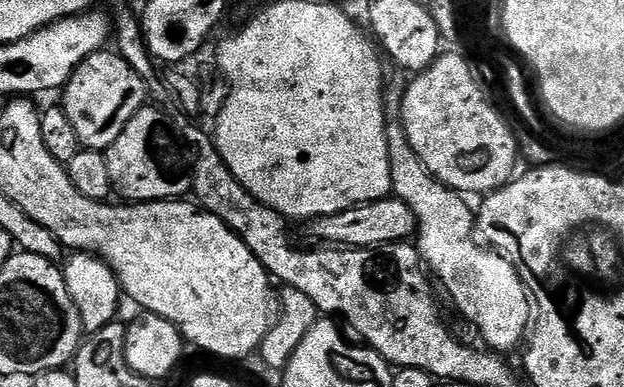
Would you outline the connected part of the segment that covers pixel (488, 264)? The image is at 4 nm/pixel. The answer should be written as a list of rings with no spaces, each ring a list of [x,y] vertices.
[[[390,75],[385,81],[385,137],[392,195],[415,214],[415,247],[428,271],[441,279],[454,306],[477,327],[478,334],[485,339],[484,347],[498,354],[509,354],[512,348],[522,347],[531,328],[529,289],[506,256],[482,246],[475,239],[475,212],[469,209],[465,201],[468,199],[432,176],[415,154],[401,121],[401,103],[407,87],[406,77],[401,76]]]

